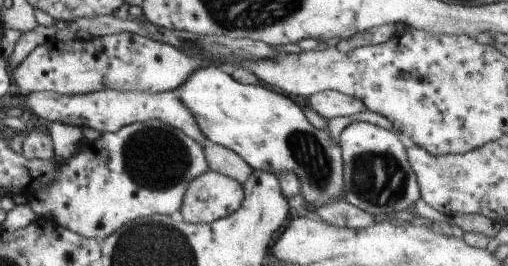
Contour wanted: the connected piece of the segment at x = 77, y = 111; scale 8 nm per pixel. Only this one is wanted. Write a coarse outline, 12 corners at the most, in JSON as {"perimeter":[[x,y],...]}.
{"perimeter":[[173,91],[16,98],[41,120],[115,132],[157,119],[204,146]]}

